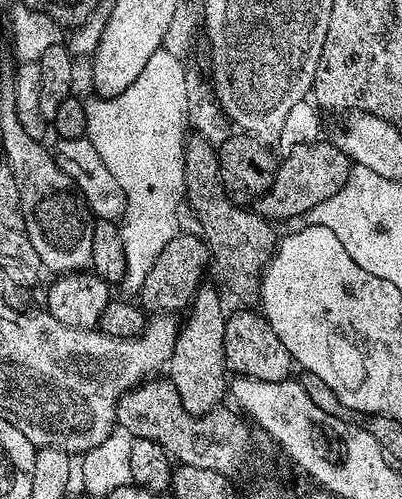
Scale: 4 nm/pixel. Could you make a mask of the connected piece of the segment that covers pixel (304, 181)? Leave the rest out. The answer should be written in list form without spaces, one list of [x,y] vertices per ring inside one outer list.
[[[320,140],[301,144],[297,148],[286,151],[276,168],[276,178],[272,186],[255,199],[253,209],[262,218],[300,218],[309,213],[317,204],[329,200],[347,183],[351,175],[353,163],[341,152],[341,148],[331,140]]]

